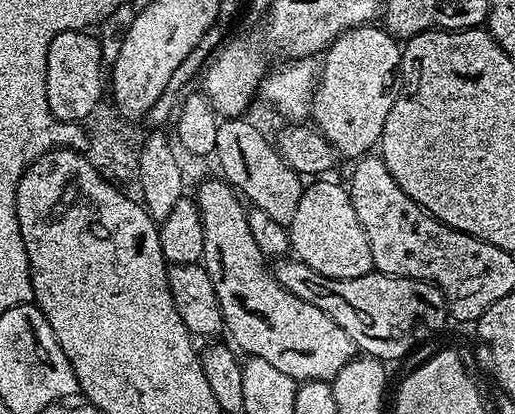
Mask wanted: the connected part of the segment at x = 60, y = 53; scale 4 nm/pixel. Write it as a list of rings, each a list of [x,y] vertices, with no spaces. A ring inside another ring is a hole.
[[[65,30],[60,32],[48,44],[48,64],[46,65],[46,91],[48,92],[48,108],[52,116],[61,122],[82,122],[99,109],[98,101],[104,90],[104,70],[102,74],[102,46],[86,30]]]

